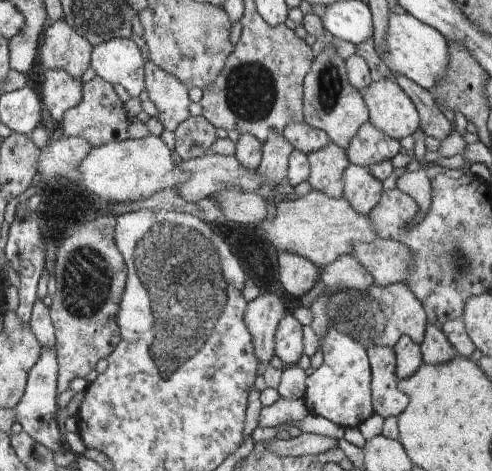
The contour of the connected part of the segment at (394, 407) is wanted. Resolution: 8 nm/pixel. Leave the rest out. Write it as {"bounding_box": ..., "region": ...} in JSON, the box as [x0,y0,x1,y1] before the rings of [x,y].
{"bounding_box":[367,346,409,418],"region":[[[369,346],[367,355],[371,366],[371,402],[374,413],[382,418],[402,414],[409,398],[399,388],[400,379],[396,374],[394,348]]]}

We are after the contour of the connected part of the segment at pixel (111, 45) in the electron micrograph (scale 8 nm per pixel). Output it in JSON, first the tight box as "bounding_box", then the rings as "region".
{"bounding_box":[90,38,144,98],"region":[[[115,38],[93,47],[90,66],[96,77],[124,86],[130,98],[138,98],[144,90],[144,60],[131,38]]]}

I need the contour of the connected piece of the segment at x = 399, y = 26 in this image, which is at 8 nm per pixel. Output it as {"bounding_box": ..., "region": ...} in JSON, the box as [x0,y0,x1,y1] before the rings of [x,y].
{"bounding_box":[379,13,450,91],"region":[[[391,13],[386,31],[386,50],[379,57],[392,74],[402,74],[429,91],[435,88],[436,82],[446,78],[450,66],[450,50],[445,36],[408,13]]]}

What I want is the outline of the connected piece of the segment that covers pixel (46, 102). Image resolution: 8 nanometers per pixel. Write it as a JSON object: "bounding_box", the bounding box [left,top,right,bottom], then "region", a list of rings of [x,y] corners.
{"bounding_box":[40,69,84,123],"region":[[[47,69],[44,71],[45,80],[42,82],[40,98],[44,113],[51,116],[59,123],[69,109],[78,106],[82,102],[82,90],[84,82],[78,78],[72,78],[66,70]]]}

